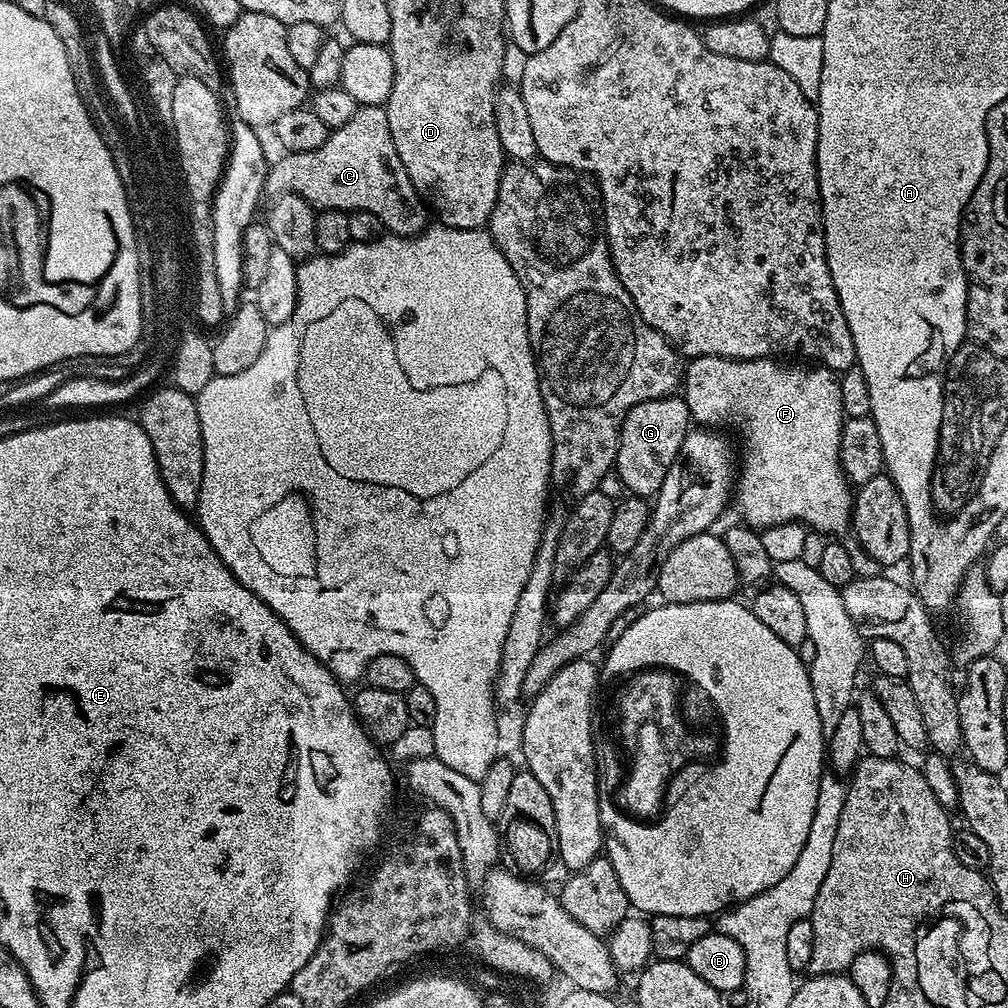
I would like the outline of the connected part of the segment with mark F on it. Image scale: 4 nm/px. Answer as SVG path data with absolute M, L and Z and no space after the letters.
M697 356L687 361L682 372L682 395L688 403L688 414L700 426L720 426L716 424L729 424L732 428L740 428L740 444L744 447L744 457L738 460L738 479L734 484L734 508L740 511L739 519L749 528L763 530L778 526L782 523L794 523L807 526L813 533L828 534L828 532L848 532L852 518L854 492L850 481L840 469L840 435L844 429L846 419L842 410L842 390L840 378L830 368L823 366L800 366L795 368L795 363L781 362L776 358L763 360L731 360L721 356Z

